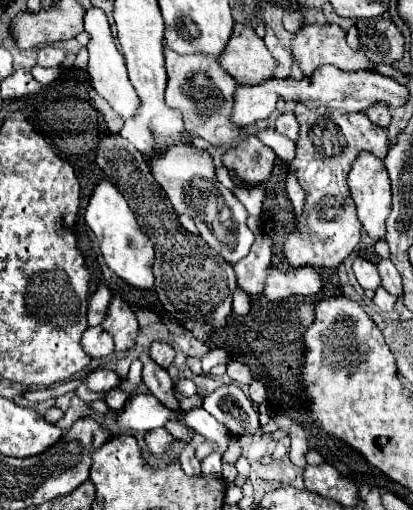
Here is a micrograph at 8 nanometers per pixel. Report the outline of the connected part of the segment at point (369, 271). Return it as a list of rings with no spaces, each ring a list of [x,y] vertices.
[[[356,258],[354,264],[352,264],[352,270],[354,270],[354,276],[356,276],[358,284],[364,290],[376,290],[380,286],[380,276],[378,276],[376,264],[372,264],[364,258]]]

